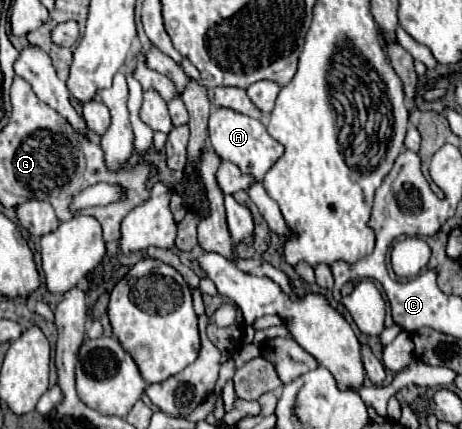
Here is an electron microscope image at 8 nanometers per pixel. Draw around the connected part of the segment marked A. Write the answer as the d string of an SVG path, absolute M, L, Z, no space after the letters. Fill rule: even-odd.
M230 108L212 110L212 114L208 118L208 130L210 130L212 148L216 150L216 154L222 160L234 162L242 172L256 176L256 180L260 180L260 182L262 182L264 174L270 170L270 166L284 154L284 146L268 134L266 126L260 120L244 116Z

